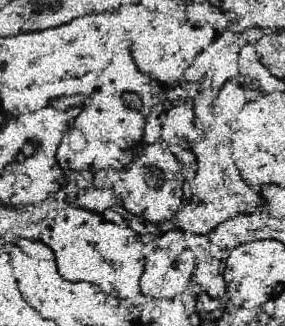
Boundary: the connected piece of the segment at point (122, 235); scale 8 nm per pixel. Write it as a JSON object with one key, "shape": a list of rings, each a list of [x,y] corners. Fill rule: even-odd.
{"shape":[[[71,205],[69,209],[49,213],[47,227],[39,239],[53,249],[63,279],[97,285],[105,293],[111,309],[115,309],[123,299],[143,307],[145,297],[139,291],[145,265],[143,243],[129,227],[105,221],[101,213]]]}

